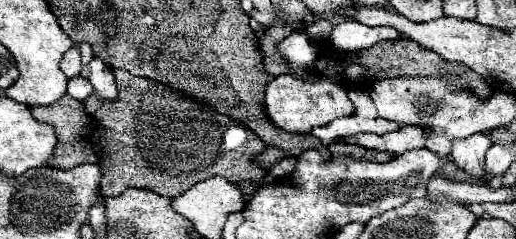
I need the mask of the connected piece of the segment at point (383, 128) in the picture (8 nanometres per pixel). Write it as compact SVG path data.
M360 89L350 91L350 99L356 107L352 117L344 117L338 121L332 121L324 127L314 127L312 135L318 137L324 145L330 145L336 139L344 139L348 135L356 133L376 133L376 135L386 135L392 131L398 131L400 125L396 121L382 119L374 107L374 101Z

